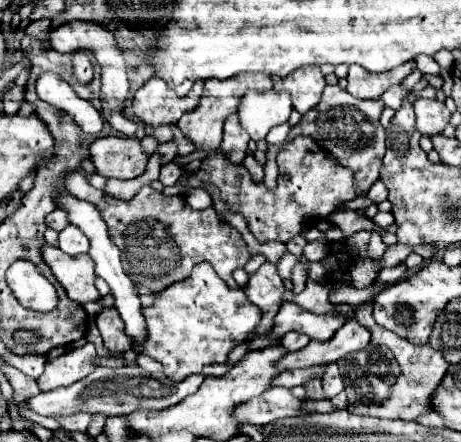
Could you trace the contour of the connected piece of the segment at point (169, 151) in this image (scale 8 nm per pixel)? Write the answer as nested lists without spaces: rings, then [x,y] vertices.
[[[170,140],[170,142],[164,142],[164,144],[160,144],[158,146],[158,152],[160,152],[160,156],[162,156],[162,162],[170,162],[170,160],[174,160],[176,158],[176,144]]]

